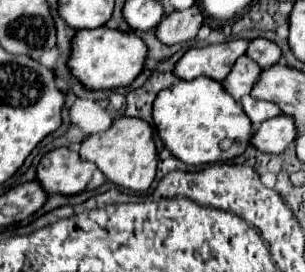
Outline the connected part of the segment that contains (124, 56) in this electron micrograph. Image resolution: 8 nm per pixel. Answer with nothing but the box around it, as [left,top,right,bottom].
[67,26,147,90]

